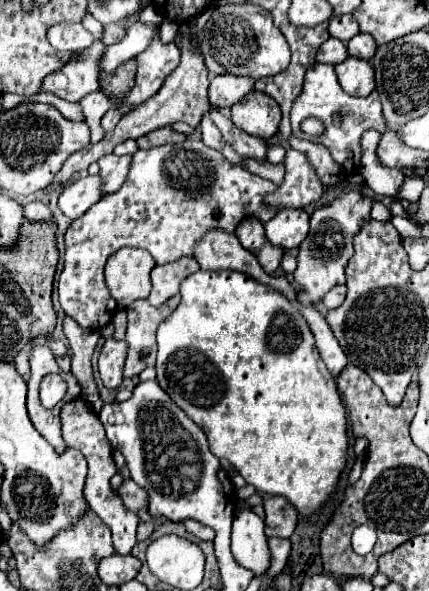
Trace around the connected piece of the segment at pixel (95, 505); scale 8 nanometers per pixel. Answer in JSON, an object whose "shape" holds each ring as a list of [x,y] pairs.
{"shape":[[[79,396],[79,398],[63,404],[63,408],[61,408],[61,432],[63,432],[65,444],[81,450],[81,454],[85,456],[85,460],[89,464],[89,474],[87,474],[87,480],[85,480],[83,494],[85,494],[91,510],[109,526],[111,536],[113,536],[115,552],[121,554],[121,556],[131,554],[131,548],[137,542],[137,522],[139,520],[123,506],[121,498],[115,496],[111,486],[109,486],[111,476],[117,472],[115,460],[113,460],[113,450],[111,450],[109,440],[105,438],[105,428],[101,424],[97,412],[91,410],[91,406],[87,404],[85,398]]]}

